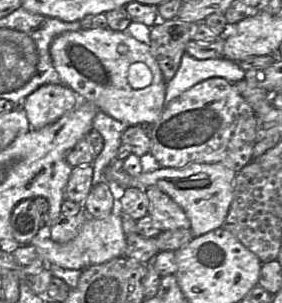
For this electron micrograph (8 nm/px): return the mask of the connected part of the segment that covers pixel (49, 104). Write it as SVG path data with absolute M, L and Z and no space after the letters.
M64 84L42 85L26 97L24 110L34 130L56 122L80 104L76 92Z

